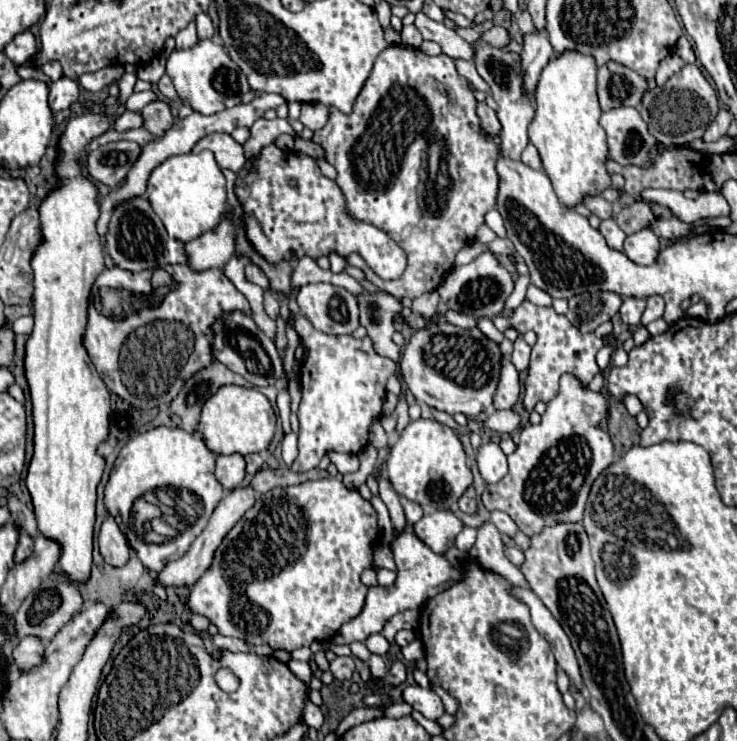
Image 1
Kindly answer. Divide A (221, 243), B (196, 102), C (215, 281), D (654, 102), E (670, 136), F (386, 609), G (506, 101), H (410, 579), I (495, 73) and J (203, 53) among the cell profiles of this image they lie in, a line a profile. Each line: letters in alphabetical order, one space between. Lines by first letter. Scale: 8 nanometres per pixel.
A
B J
C
D E
F H
G I

